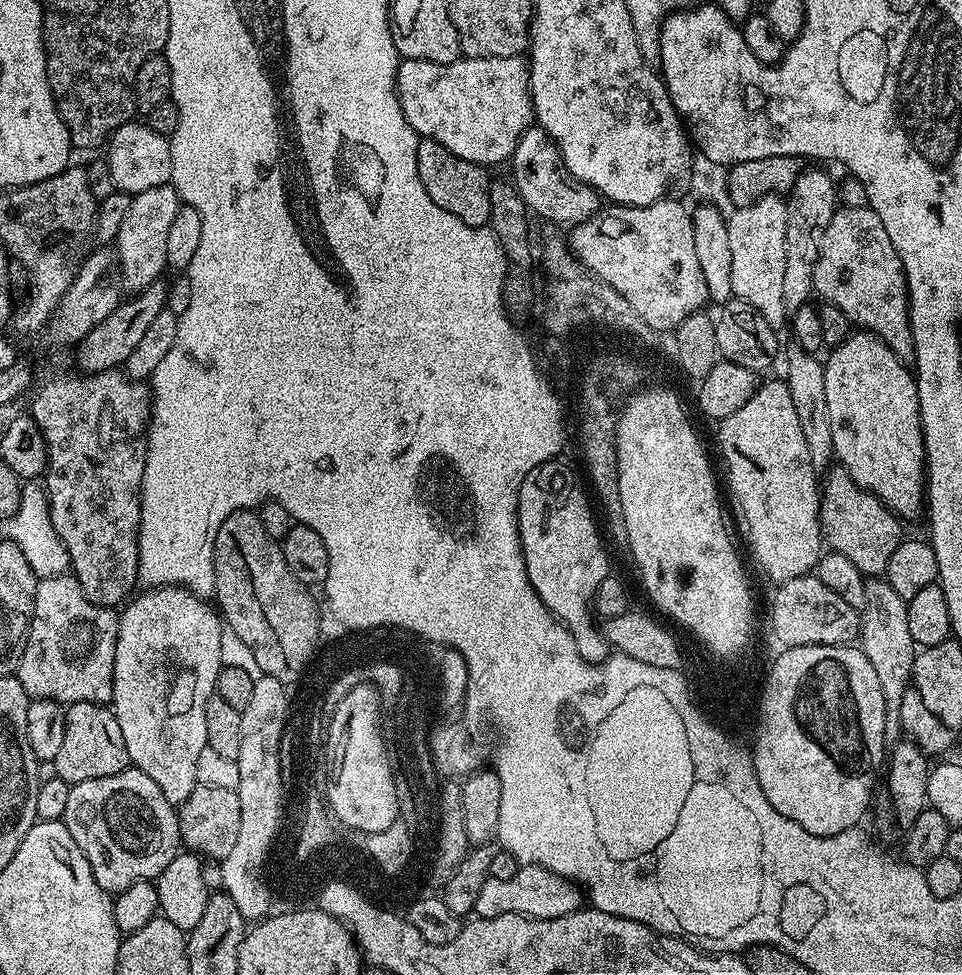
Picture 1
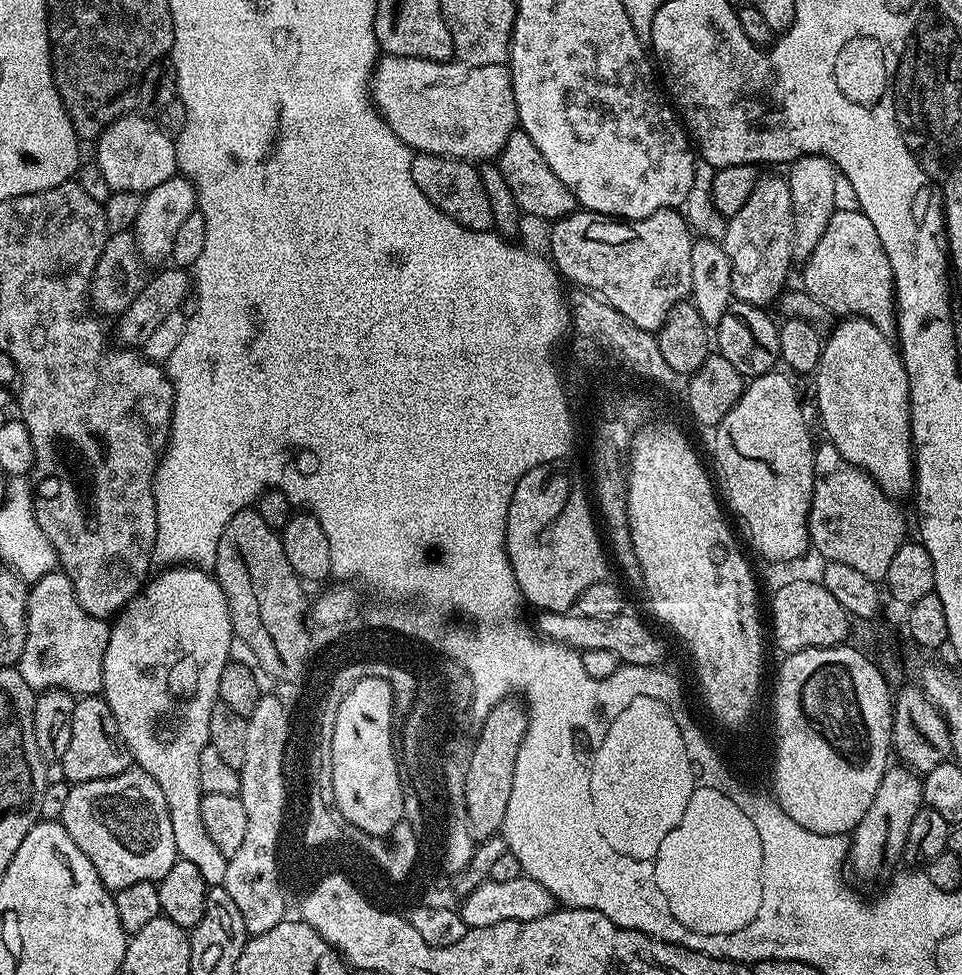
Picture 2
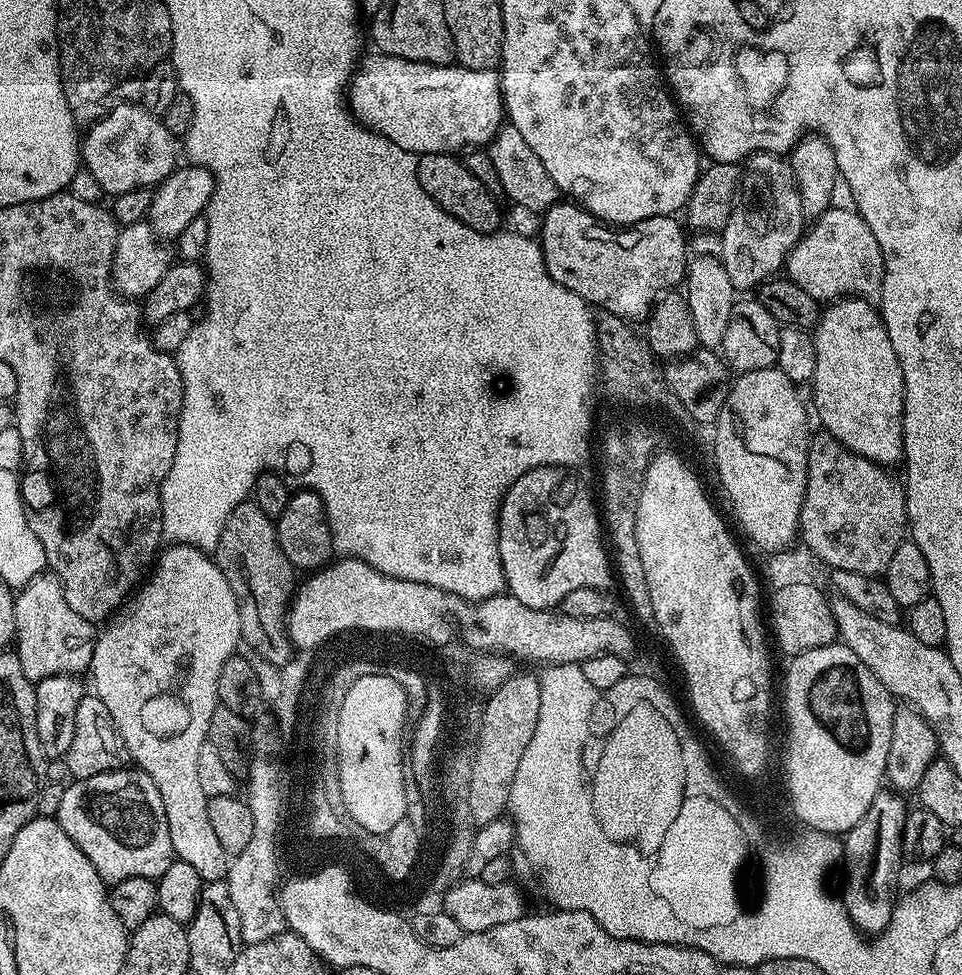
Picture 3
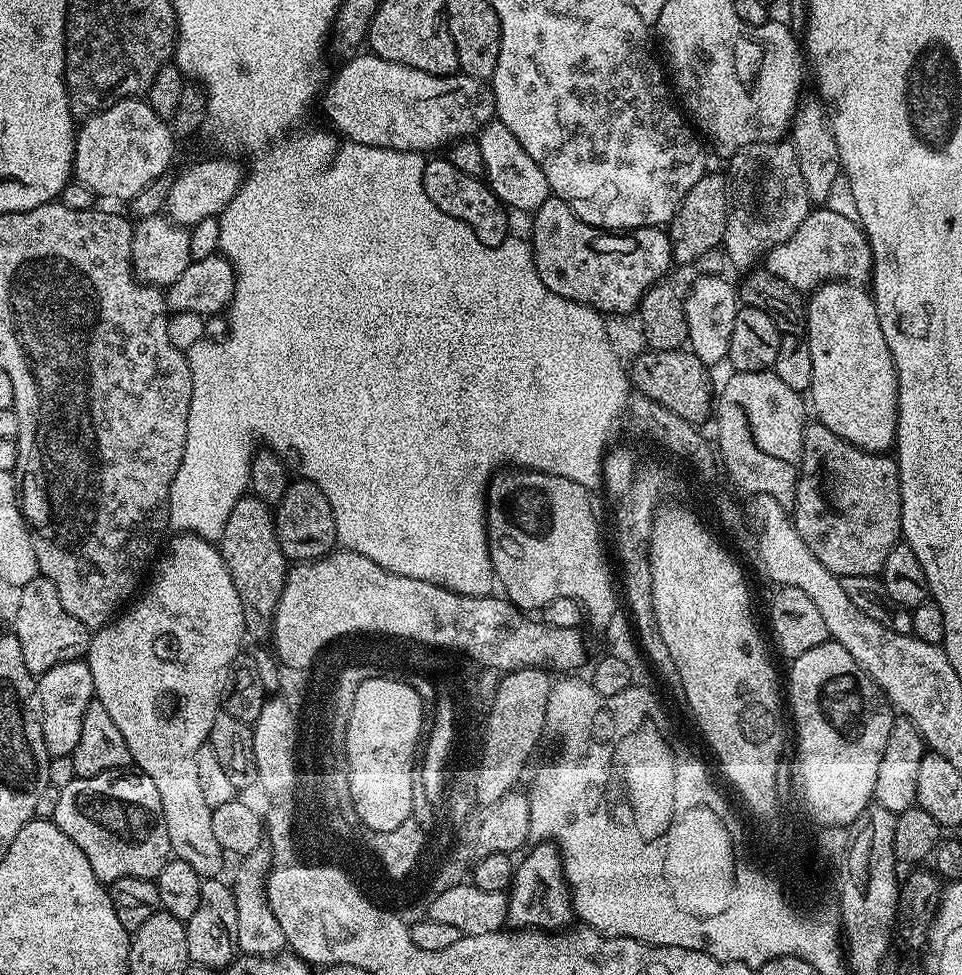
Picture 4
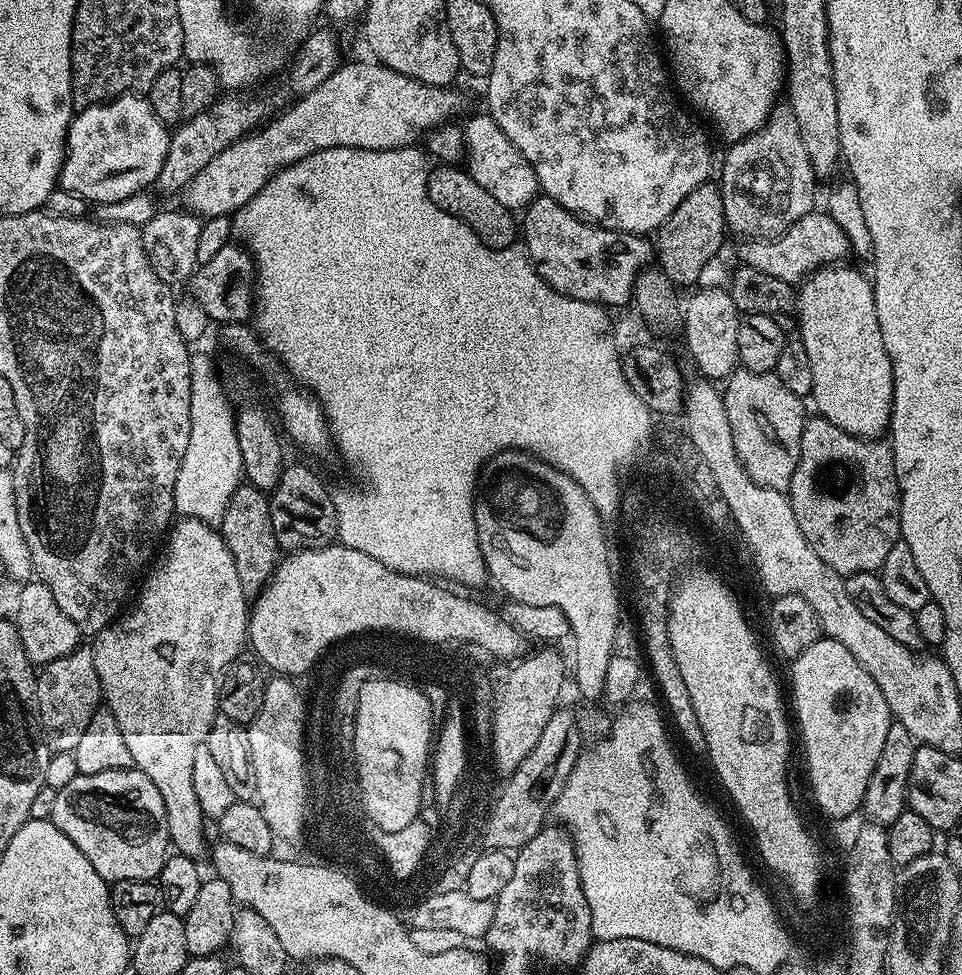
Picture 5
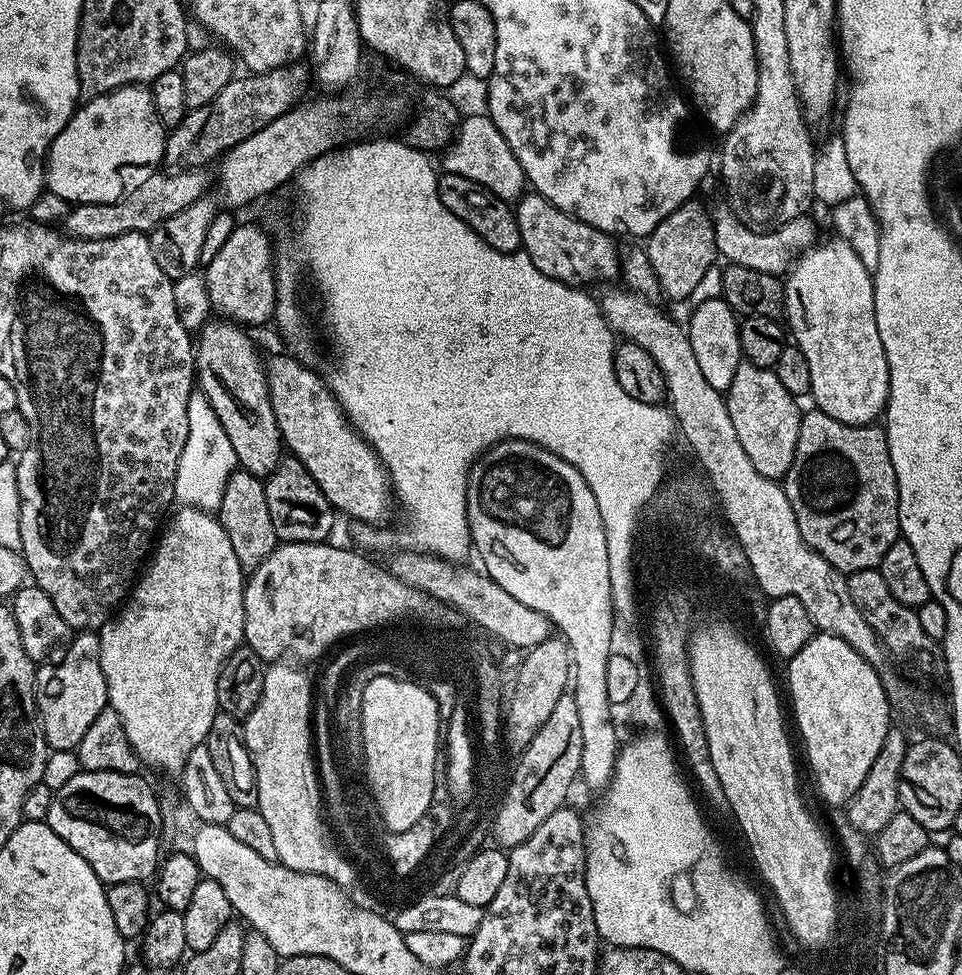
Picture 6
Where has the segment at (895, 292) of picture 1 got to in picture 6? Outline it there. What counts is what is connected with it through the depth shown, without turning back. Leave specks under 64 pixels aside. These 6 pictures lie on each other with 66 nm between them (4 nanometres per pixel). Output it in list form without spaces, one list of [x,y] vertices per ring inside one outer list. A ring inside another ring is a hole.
[[[725,210],[712,221],[716,250],[721,257],[725,256],[728,264],[750,266],[762,274],[780,276],[787,273],[797,256],[817,243],[816,228],[812,225],[811,215],[805,214],[790,222],[779,225],[775,230],[753,230],[743,220],[736,219],[731,211]]]

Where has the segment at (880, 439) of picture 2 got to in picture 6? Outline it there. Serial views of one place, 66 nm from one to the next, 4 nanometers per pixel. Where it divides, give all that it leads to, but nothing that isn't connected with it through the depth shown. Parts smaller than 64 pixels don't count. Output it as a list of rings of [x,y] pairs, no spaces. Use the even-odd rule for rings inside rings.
[[[839,238],[832,240],[821,239],[819,242],[807,248],[796,257],[791,268],[783,277],[784,286],[784,316],[786,317],[786,328],[791,339],[806,354],[806,362],[810,366],[810,393],[811,399],[816,399],[815,407],[819,411],[830,414],[830,418],[838,418],[838,422],[847,424],[870,424],[881,419],[882,413],[888,406],[888,391],[890,390],[890,370],[886,362],[886,350],[882,350],[882,338],[878,338],[878,322],[874,318],[874,286],[872,285],[872,273],[866,270],[858,255],[851,246]]]

